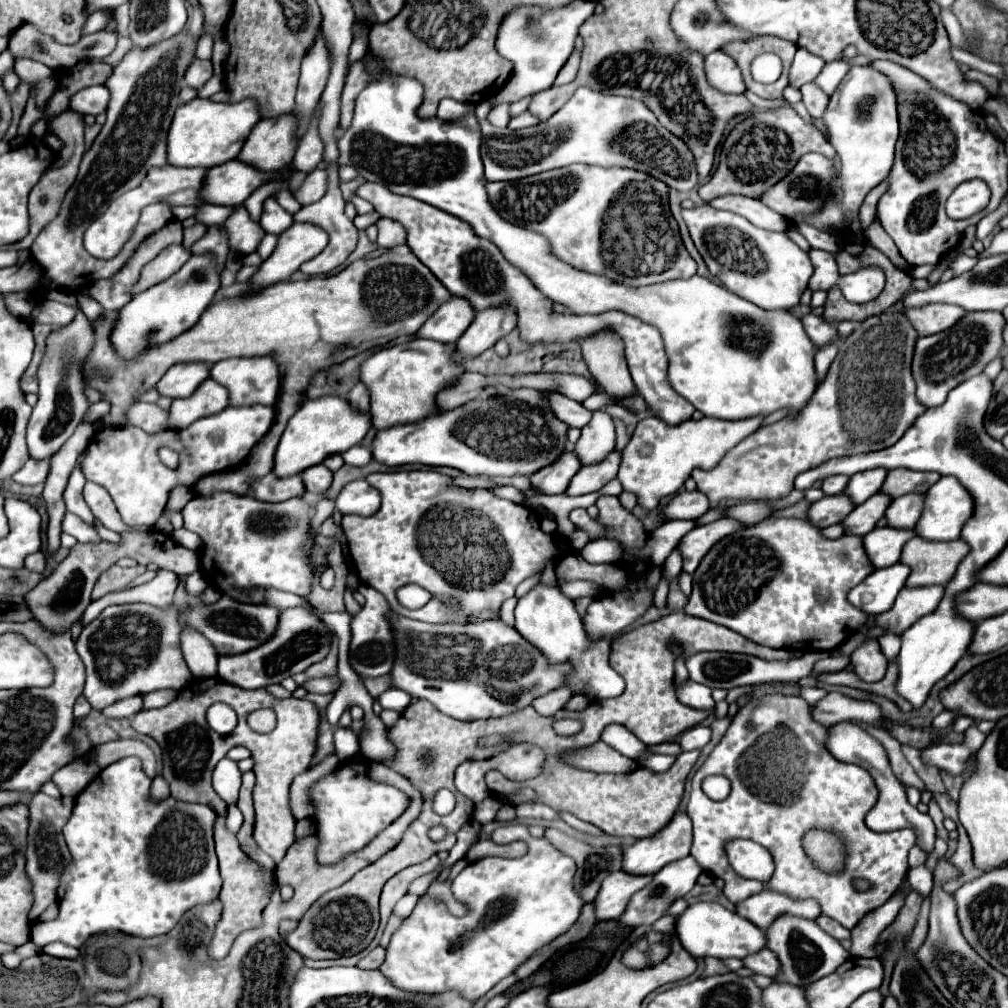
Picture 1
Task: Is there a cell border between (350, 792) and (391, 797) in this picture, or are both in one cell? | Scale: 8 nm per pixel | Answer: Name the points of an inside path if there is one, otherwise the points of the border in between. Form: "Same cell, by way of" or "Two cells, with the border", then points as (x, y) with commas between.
Same cell, by way of (355, 806), (385, 806)

